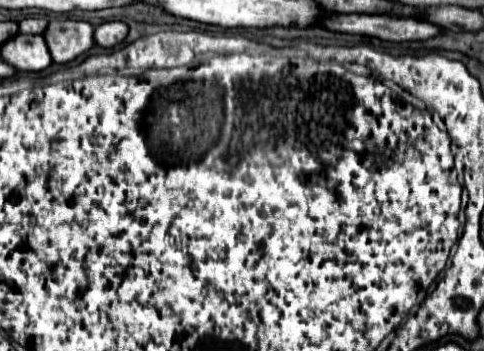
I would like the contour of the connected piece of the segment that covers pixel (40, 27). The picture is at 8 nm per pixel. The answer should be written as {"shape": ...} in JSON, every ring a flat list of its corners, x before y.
{"shape":[[24,18,18,22,18,28,24,32,24,34,44,34,46,30,46,20,42,18]]}

